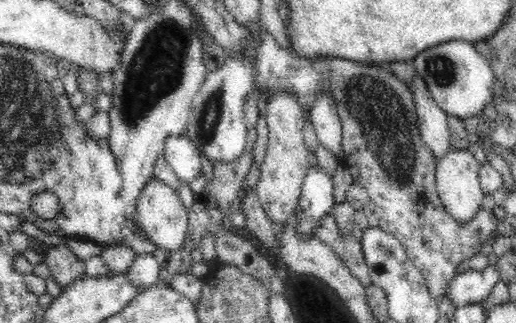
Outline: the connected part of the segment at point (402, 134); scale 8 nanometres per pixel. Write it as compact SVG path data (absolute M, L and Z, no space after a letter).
M269 32L264 34L256 54L257 93L266 88L270 97L278 87L288 87L299 96L301 107L305 110L312 108L320 89L333 93L342 123L343 165L349 169L354 182L364 186L370 196L364 206L369 227L391 234L403 246L413 266L421 271L431 297L437 301L441 299L457 274L457 266L477 254L485 242L492 242L499 220L486 205L465 222L459 222L448 213L436 189L436 159L433 151L423 143L410 88L379 65L369 67L359 61L339 57L328 61L300 57L281 47Z

